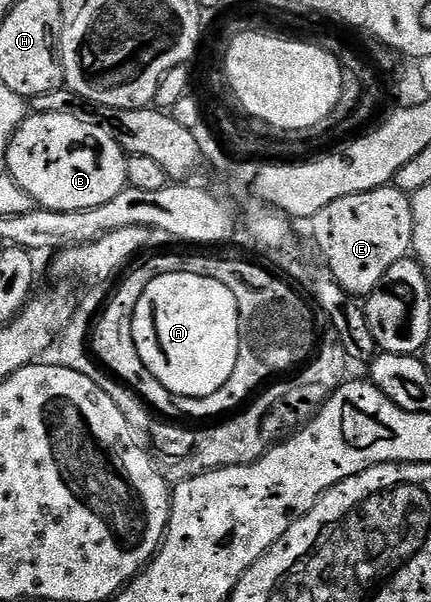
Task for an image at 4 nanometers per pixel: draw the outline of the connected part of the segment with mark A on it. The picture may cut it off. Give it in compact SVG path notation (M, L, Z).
M176 271L155 277L139 297L133 318L135 349L147 369L175 397L207 397L215 393L235 373L241 357L241 310L235 293L218 279Z

